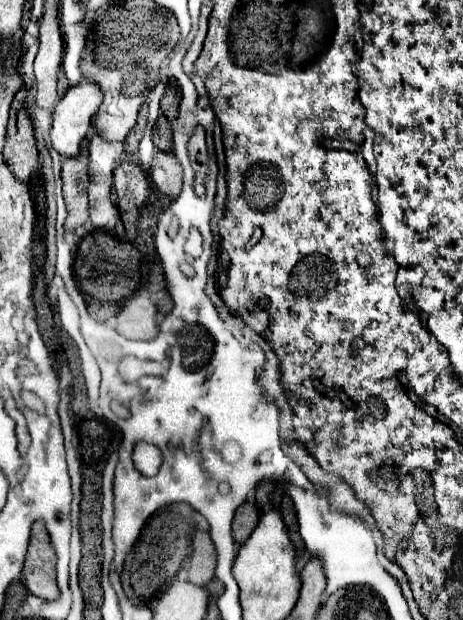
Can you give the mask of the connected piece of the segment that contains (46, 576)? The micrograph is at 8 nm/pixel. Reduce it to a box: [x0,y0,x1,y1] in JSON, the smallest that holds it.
[24,520,60,600]

